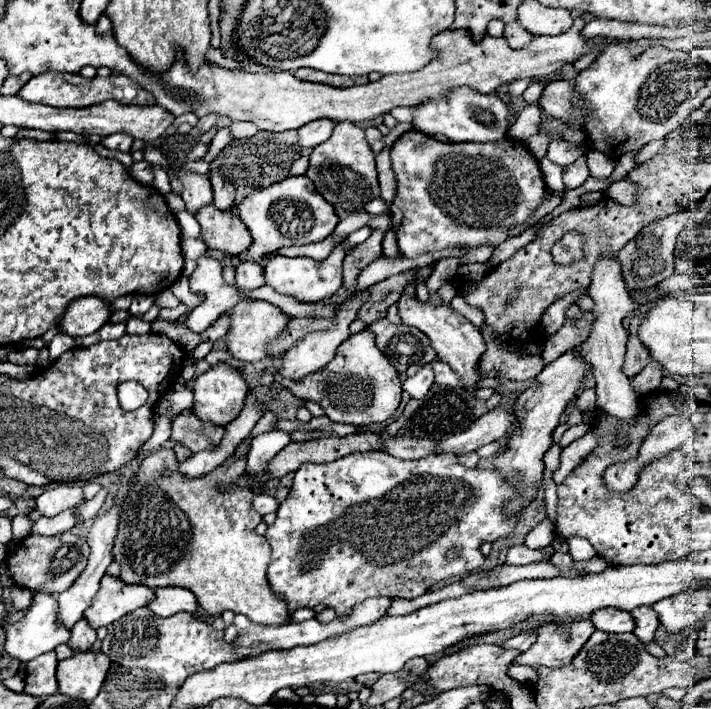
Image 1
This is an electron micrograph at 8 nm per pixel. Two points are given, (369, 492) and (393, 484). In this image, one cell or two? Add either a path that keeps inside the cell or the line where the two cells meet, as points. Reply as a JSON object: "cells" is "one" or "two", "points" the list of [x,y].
{"cells":"one","points":[[381,488]]}

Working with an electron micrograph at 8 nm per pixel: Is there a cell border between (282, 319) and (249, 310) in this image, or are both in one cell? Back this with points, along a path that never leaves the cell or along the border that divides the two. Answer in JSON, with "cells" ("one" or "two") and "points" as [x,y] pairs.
{"cells":"one","points":[[265,316]]}

